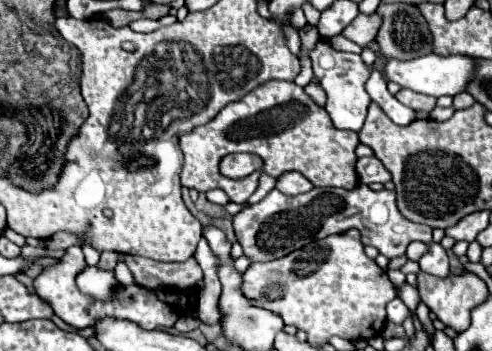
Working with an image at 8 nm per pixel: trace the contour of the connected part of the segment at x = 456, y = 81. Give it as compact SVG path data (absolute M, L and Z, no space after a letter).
M426 55L418 57L418 61L396 61L384 57L384 75L388 81L398 83L400 87L412 89L416 93L442 97L442 95L456 95L466 89L466 83L472 79L474 63L470 57L464 55L452 55L452 57L440 57L440 55Z

